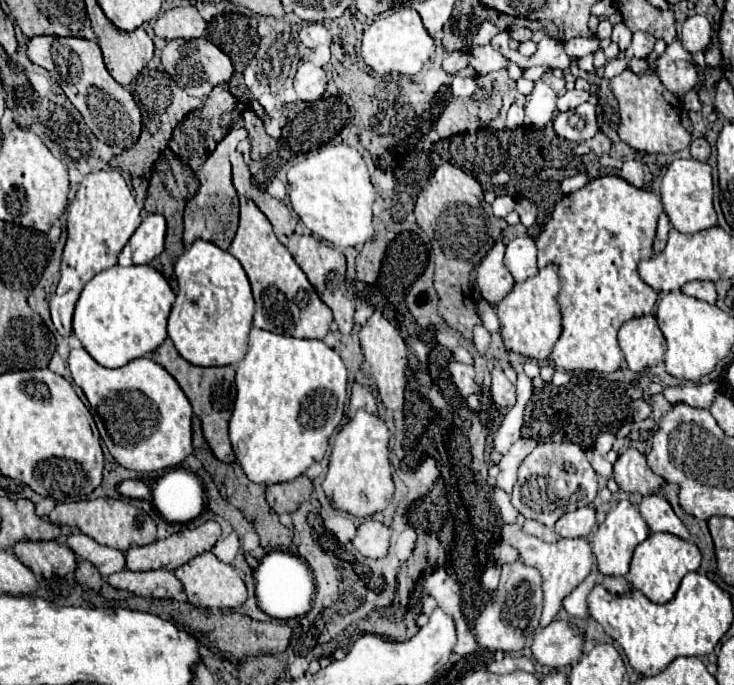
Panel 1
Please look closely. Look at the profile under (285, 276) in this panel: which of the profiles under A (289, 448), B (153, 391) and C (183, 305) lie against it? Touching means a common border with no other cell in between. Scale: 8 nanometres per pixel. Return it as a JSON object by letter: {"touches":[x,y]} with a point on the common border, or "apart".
{"A":{"touches":[286,335]},"B":"apart","C":{"touches":[249,283]}}

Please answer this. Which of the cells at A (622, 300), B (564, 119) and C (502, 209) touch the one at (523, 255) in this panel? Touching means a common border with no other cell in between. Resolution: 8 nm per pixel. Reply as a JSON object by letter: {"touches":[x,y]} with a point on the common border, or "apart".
{"A":{"touches":[537,251]},"B":"apart","C":"apart"}

